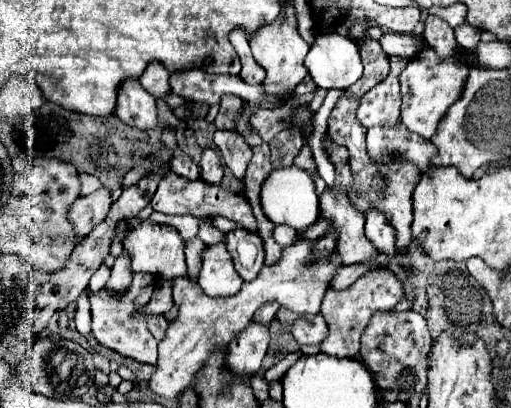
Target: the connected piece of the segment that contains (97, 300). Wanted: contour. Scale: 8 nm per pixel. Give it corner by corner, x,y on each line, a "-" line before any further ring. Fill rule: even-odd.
135,274
131,288
121,296
121,300
113,300
107,296
105,290
99,290
97,294
89,292
91,302
91,320
93,320
93,336
99,344
119,352
125,358
143,362
143,364
157,364
157,344
163,340
165,330
169,326
169,320
165,316
155,316
145,312
147,302
151,300
155,276
151,274

